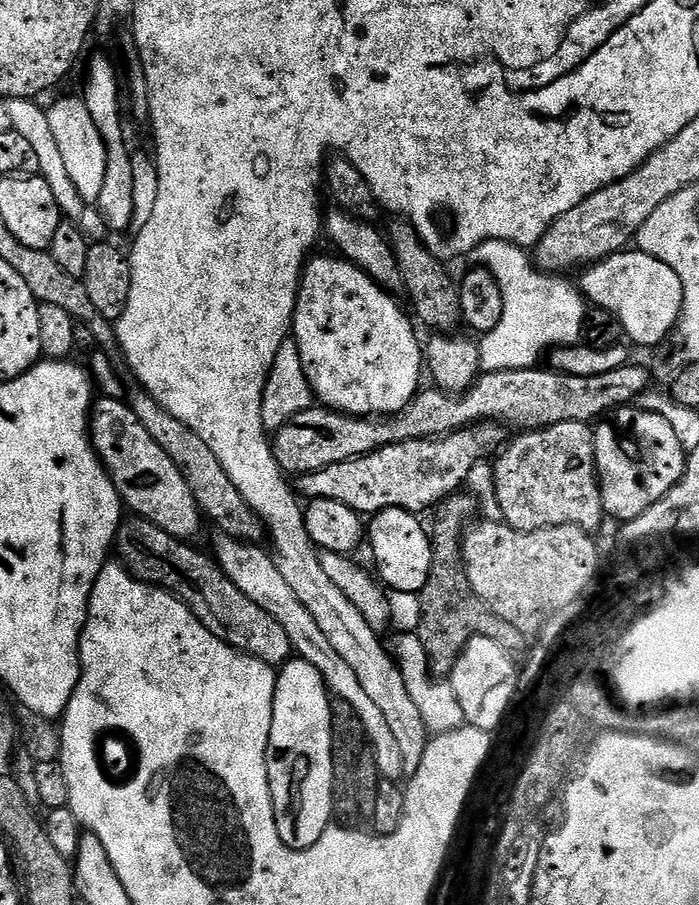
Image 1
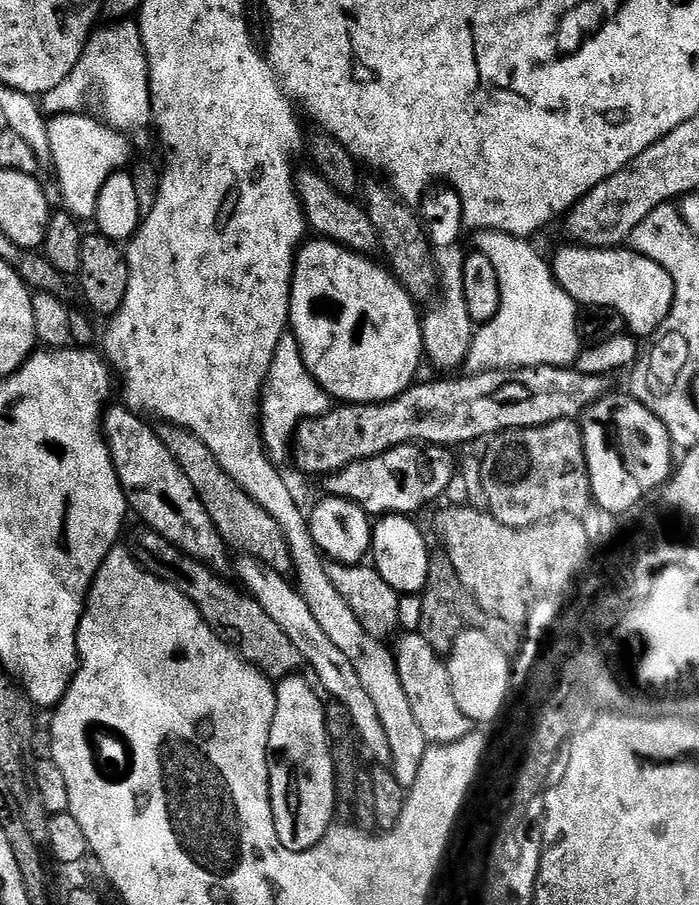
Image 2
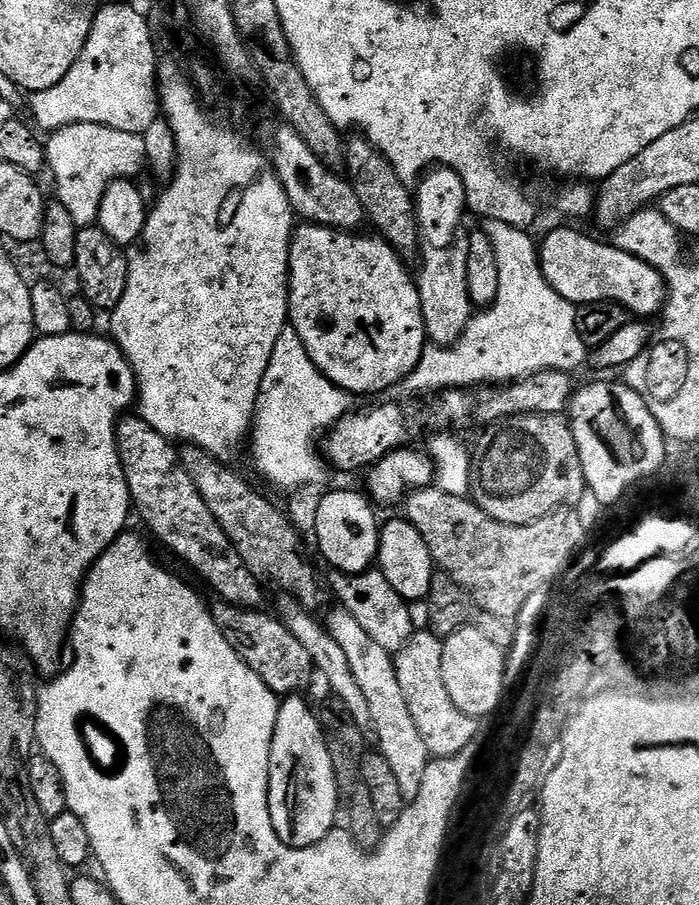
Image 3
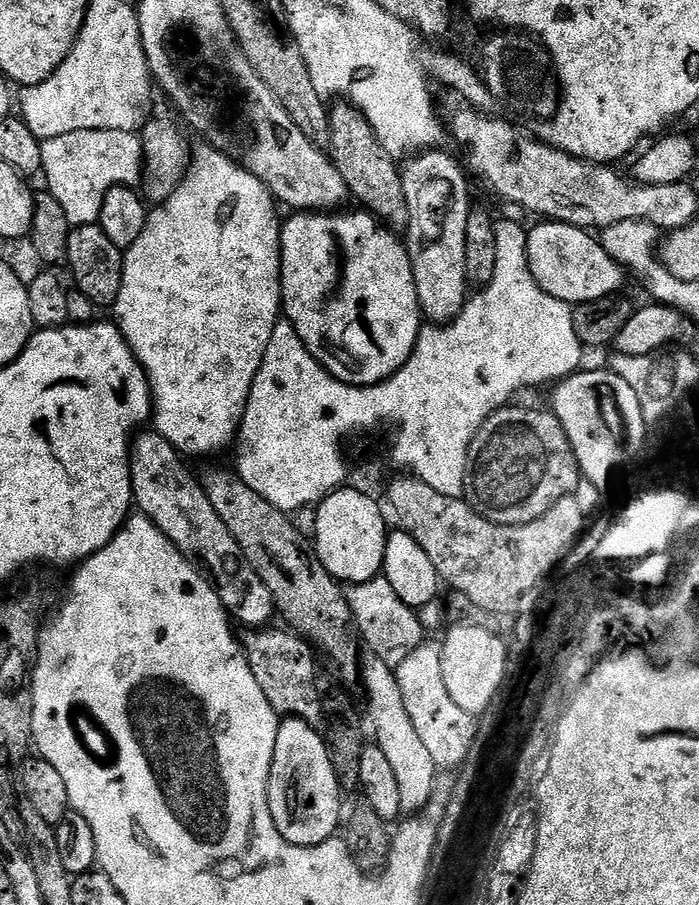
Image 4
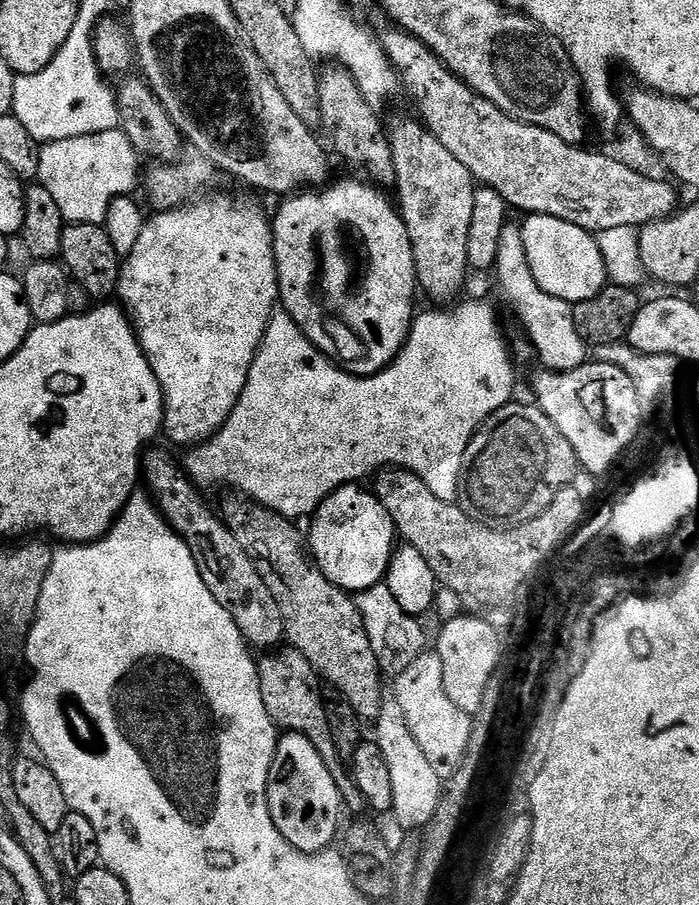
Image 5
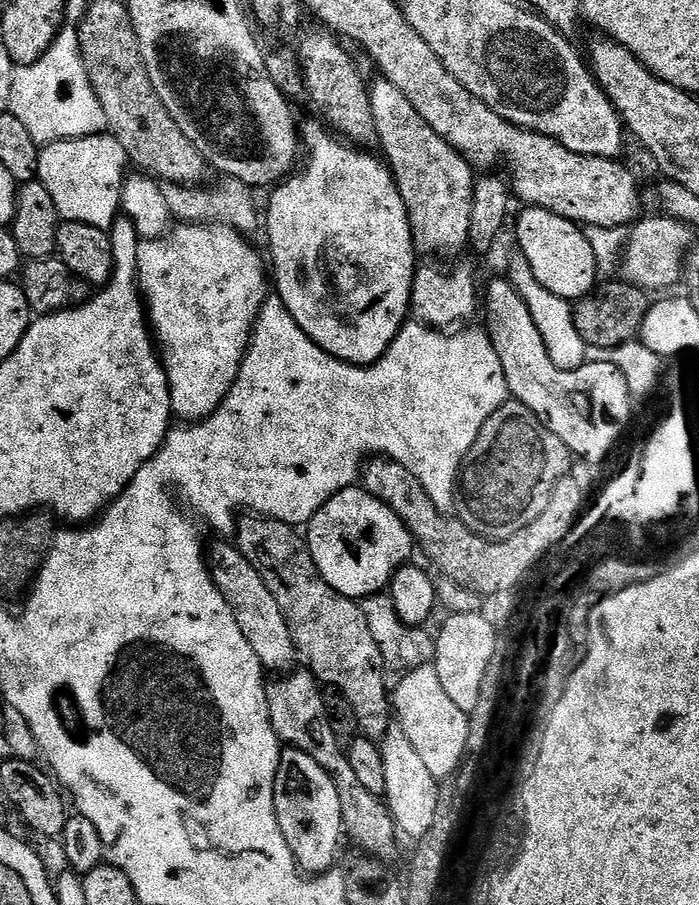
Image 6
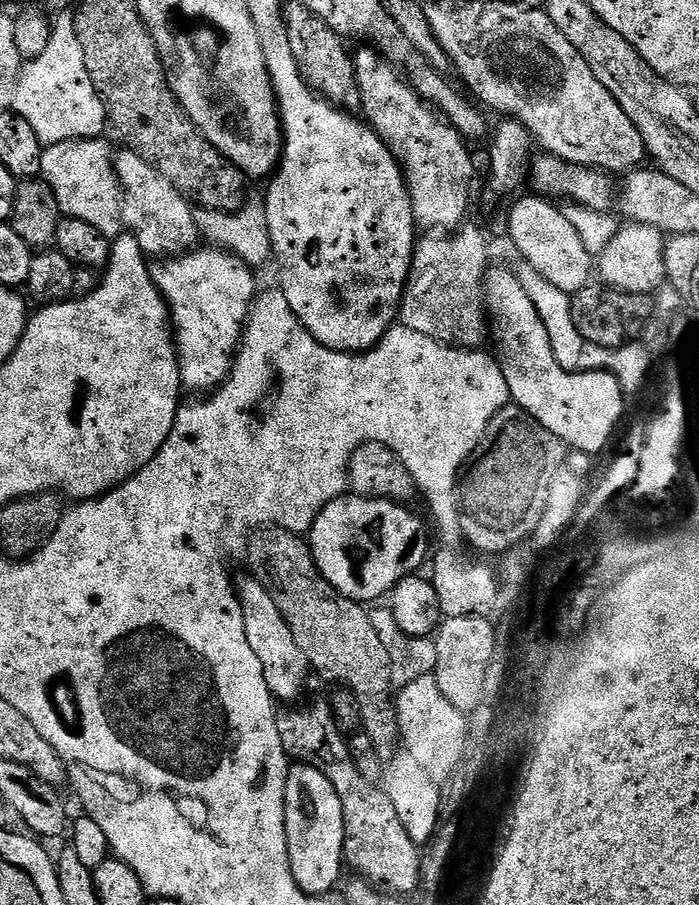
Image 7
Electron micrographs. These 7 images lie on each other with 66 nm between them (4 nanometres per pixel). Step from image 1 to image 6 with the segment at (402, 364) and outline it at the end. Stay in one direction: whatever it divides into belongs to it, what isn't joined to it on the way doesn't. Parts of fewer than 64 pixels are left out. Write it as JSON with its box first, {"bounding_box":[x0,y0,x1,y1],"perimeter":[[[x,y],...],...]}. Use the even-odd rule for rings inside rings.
{"bounding_box":[266,119,418,366],"perimeter":[[[319,119],[303,121],[302,124],[302,148],[305,153],[309,152],[303,161],[298,174],[293,174],[287,180],[275,185],[272,197],[268,200],[268,218],[266,214],[266,228],[268,224],[268,248],[272,251],[270,256],[270,272],[274,277],[275,295],[282,298],[286,310],[294,314],[294,322],[306,330],[308,337],[322,350],[326,350],[334,358],[344,360],[348,364],[367,366],[377,364],[379,360],[388,356],[388,347],[394,342],[410,316],[412,307],[412,287],[418,267],[418,253],[412,242],[412,227],[408,221],[406,202],[396,185],[396,179],[392,176],[392,170],[379,155],[371,156],[368,150],[361,150],[343,139],[337,138]]]}

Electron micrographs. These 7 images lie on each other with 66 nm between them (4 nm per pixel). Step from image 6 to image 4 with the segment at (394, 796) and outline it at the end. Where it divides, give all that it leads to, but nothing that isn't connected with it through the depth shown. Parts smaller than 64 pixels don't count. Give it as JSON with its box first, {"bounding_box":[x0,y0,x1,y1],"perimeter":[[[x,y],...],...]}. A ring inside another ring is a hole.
{"bounding_box":[360,654,438,814],"perimeter":[[[371,654],[363,657],[360,666],[360,680],[364,684],[364,692],[368,695],[368,716],[370,728],[376,731],[374,743],[385,753],[390,767],[400,787],[402,813],[415,814],[423,812],[424,808],[432,800],[433,792],[437,791],[436,776],[438,770],[430,754],[426,751],[426,745],[418,739],[414,725],[410,722],[410,713],[402,702],[402,689],[398,687],[395,671],[382,660]]]}

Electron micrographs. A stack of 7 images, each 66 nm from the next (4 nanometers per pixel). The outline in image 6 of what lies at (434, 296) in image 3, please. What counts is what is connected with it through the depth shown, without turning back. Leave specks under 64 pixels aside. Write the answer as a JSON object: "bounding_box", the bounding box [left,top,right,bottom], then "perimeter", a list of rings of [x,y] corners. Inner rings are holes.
{"bounding_box":[368,78,477,258],"perimeter":[[[383,78],[371,81],[368,93],[370,94],[370,110],[374,110],[374,124],[378,130],[378,148],[383,159],[392,170],[392,176],[396,179],[398,190],[406,202],[408,221],[412,227],[412,242],[416,246],[417,253],[424,258],[448,258],[444,256],[456,256],[463,248],[469,247],[470,238],[470,210],[474,206],[474,186],[477,177],[471,164],[428,125],[422,114],[414,110],[414,106],[407,100],[406,94],[394,86],[394,82]]]}

